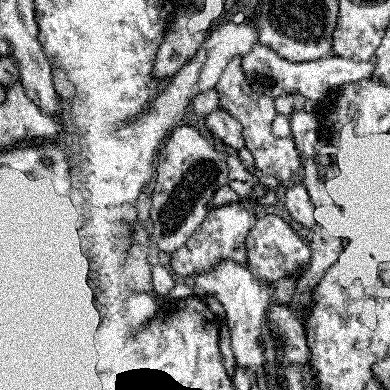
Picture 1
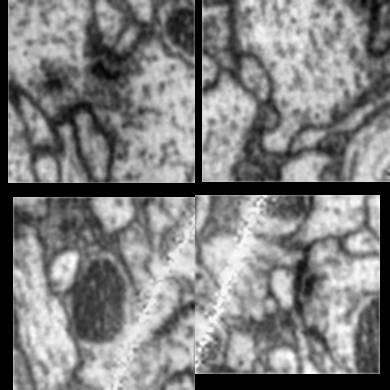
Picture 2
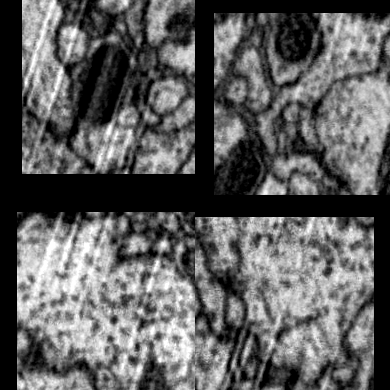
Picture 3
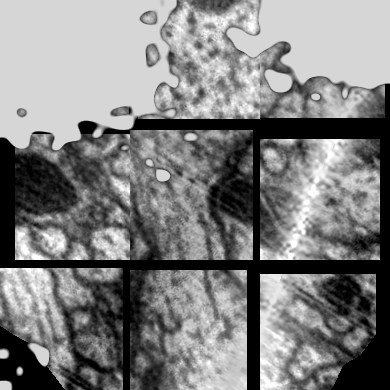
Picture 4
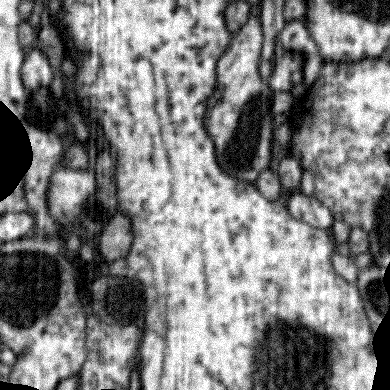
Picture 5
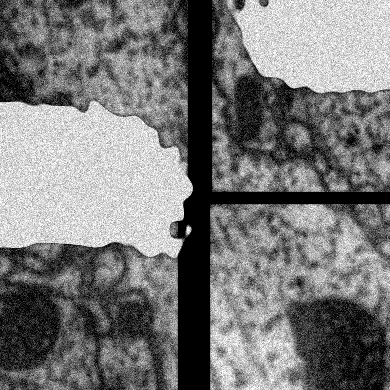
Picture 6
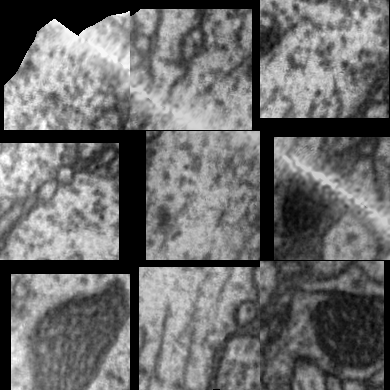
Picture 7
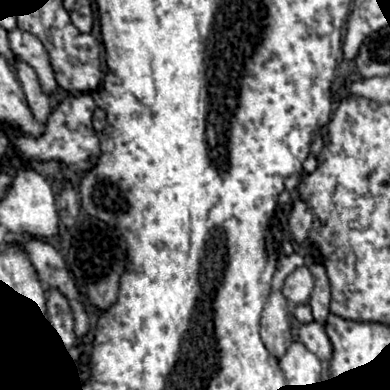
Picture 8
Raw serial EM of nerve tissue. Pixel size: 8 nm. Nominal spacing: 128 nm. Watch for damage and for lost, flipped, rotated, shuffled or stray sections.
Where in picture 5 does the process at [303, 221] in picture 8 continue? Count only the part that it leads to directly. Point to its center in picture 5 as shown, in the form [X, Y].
[290, 170]

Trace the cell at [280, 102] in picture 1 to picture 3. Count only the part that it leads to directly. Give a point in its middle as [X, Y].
[306, 119]

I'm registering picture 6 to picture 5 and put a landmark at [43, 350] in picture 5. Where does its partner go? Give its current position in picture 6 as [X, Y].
[65, 380]

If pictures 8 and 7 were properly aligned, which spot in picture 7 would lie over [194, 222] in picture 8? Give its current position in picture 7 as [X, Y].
[216, 166]

